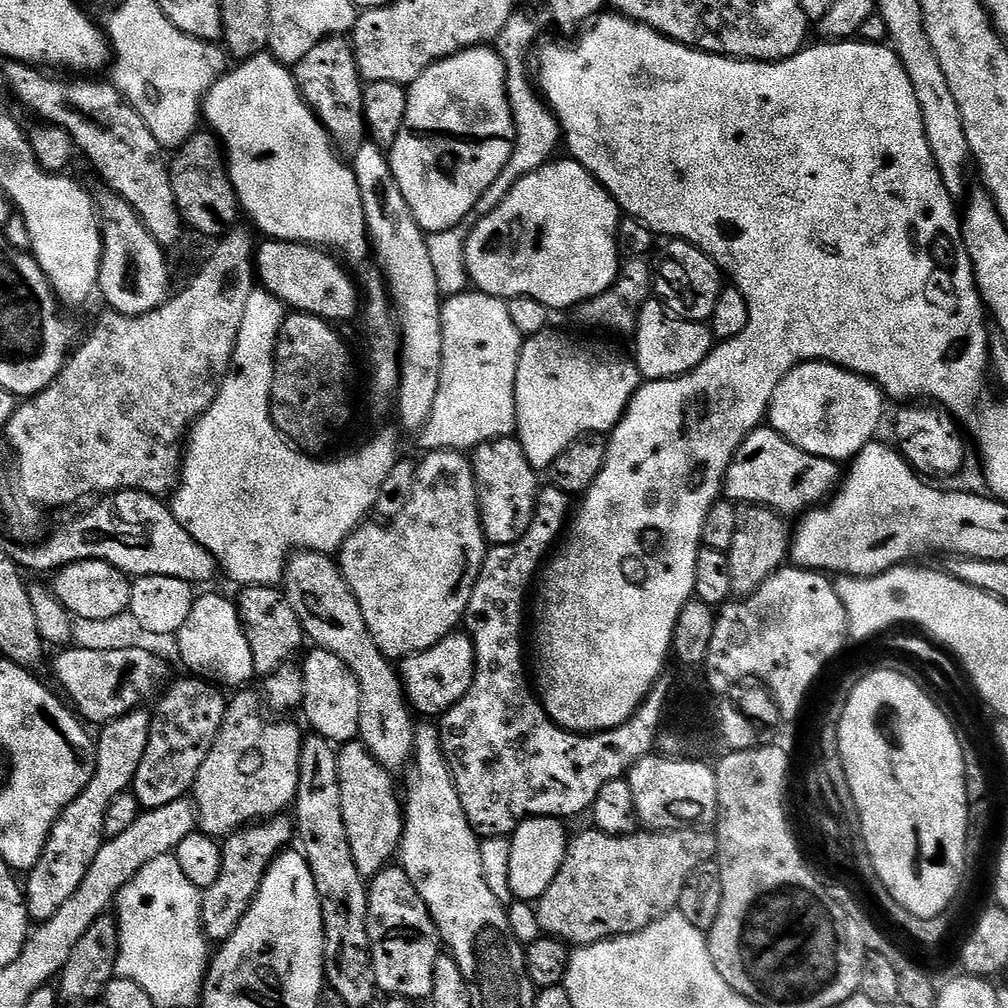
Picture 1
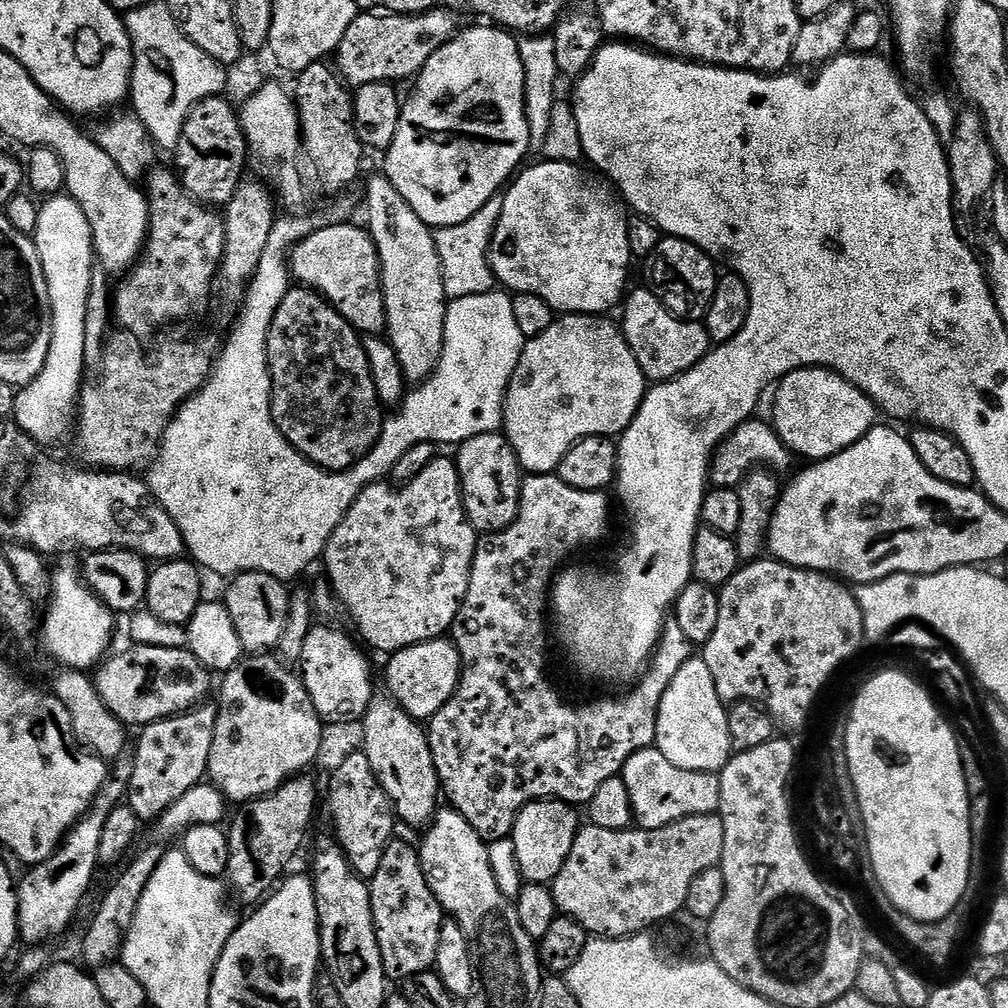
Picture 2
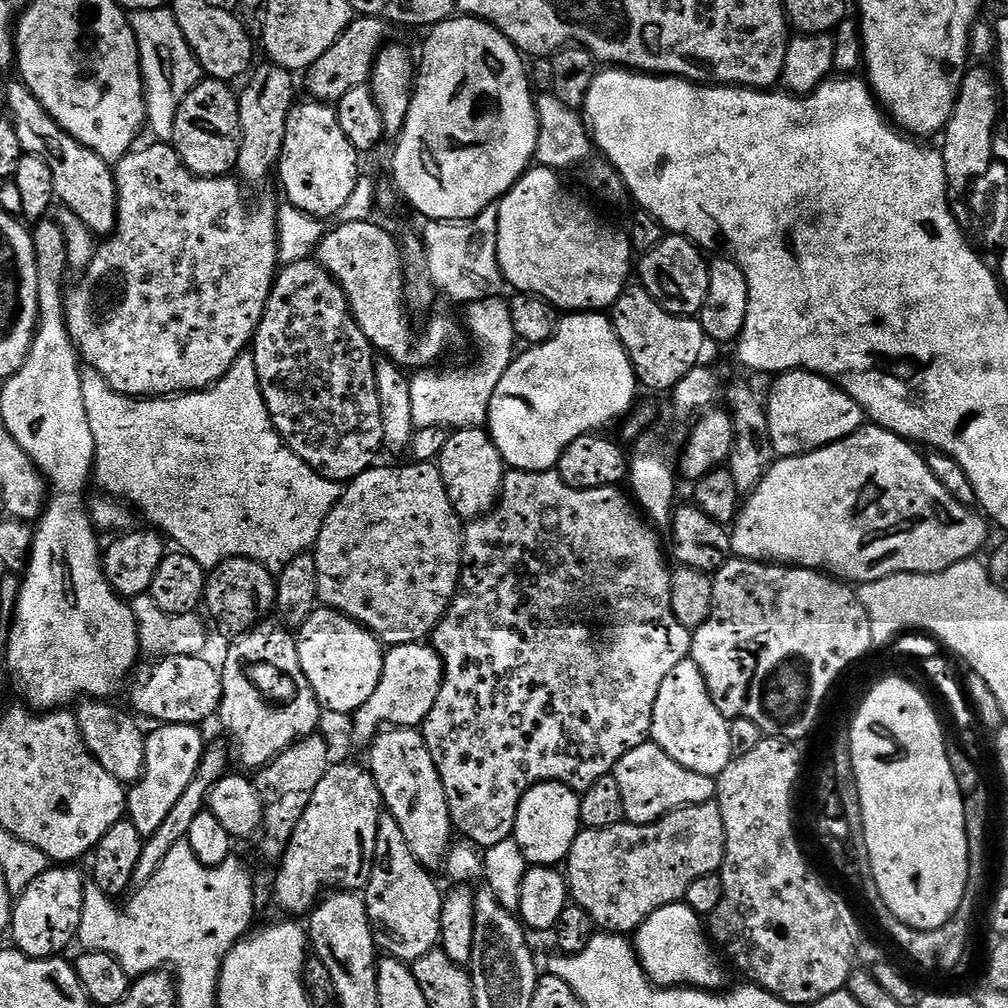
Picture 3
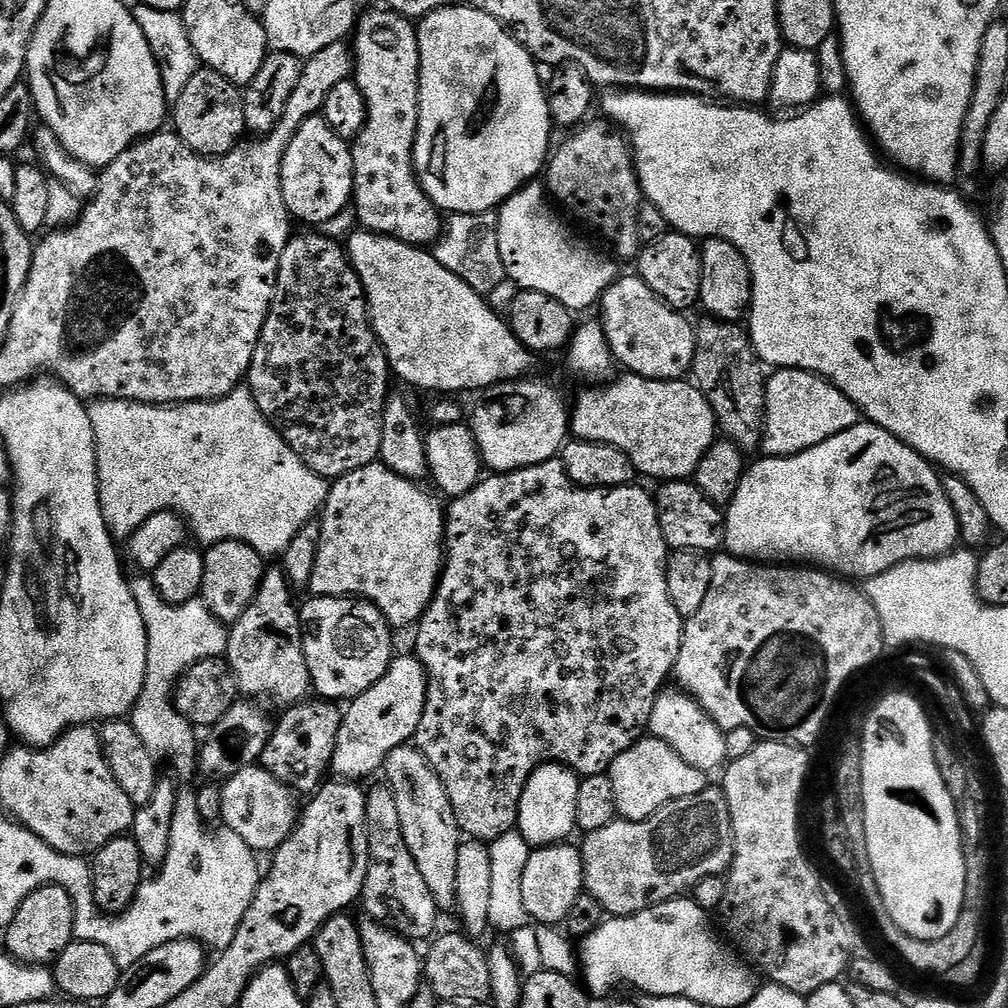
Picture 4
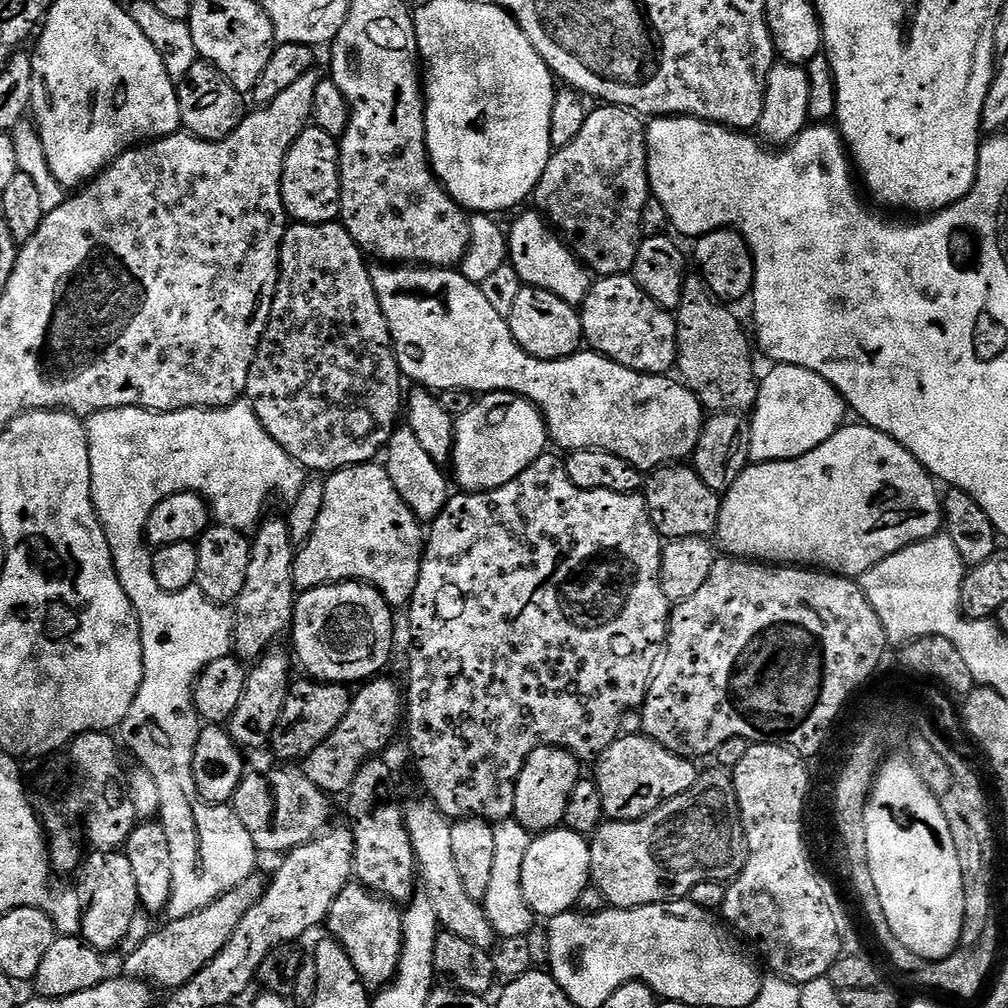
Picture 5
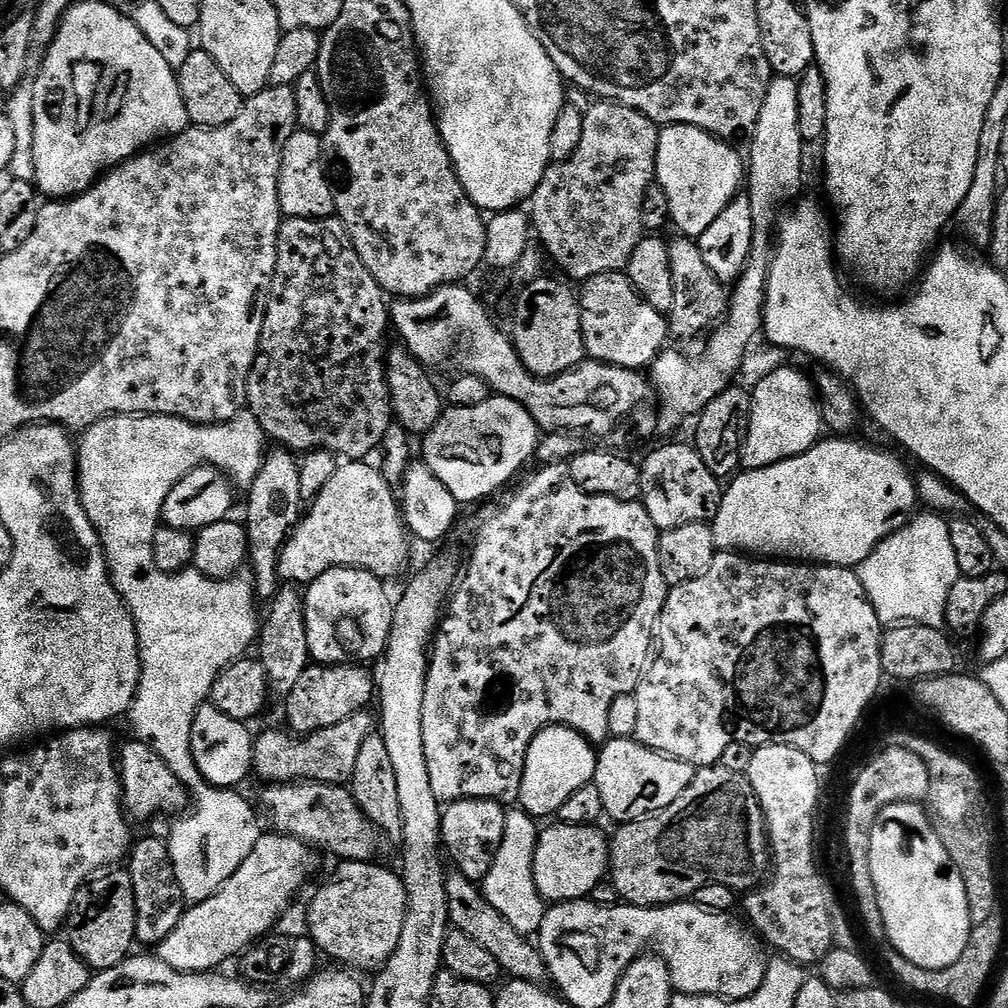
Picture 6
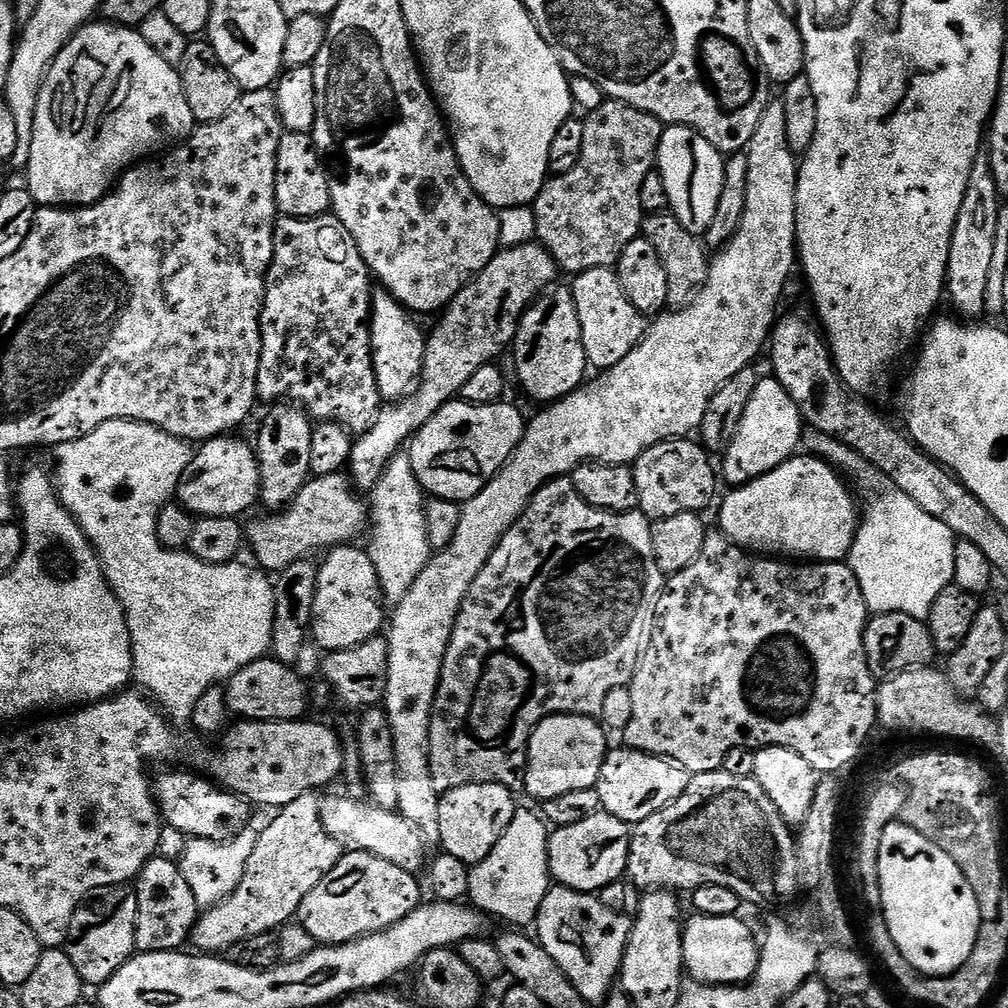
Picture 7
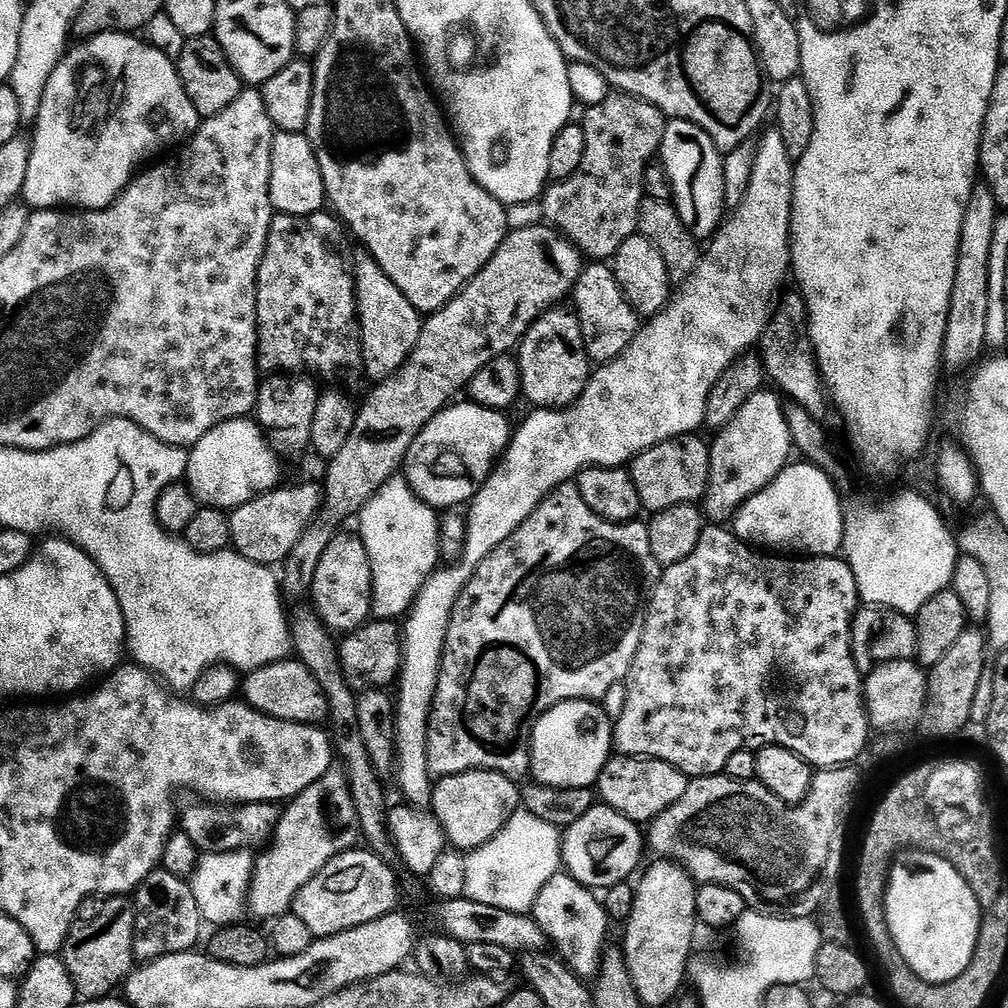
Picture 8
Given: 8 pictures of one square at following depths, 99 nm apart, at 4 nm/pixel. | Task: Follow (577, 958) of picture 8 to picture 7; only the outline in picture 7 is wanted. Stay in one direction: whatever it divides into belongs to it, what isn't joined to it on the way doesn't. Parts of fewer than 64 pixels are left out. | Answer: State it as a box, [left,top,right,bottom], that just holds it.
[534,886,632,1006]

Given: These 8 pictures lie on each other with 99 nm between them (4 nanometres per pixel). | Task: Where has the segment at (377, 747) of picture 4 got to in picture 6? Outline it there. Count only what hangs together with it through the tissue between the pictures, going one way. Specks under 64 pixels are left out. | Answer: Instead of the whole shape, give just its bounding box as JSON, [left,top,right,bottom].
[252,710,374,785]

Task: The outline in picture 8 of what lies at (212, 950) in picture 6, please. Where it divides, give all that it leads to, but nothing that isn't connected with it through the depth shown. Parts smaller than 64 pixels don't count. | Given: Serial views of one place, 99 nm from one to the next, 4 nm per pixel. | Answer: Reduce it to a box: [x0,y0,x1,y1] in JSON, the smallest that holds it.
[248,766,361,918]

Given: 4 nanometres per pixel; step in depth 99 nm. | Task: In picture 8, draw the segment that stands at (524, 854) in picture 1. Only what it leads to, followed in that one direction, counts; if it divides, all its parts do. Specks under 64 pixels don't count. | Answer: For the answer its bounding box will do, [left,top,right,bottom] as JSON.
[530,700,614,788]

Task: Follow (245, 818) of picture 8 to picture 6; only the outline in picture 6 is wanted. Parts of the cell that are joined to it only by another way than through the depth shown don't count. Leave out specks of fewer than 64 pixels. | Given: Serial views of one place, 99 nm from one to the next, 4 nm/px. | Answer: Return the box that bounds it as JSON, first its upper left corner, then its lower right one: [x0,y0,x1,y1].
[118,738,190,822]

